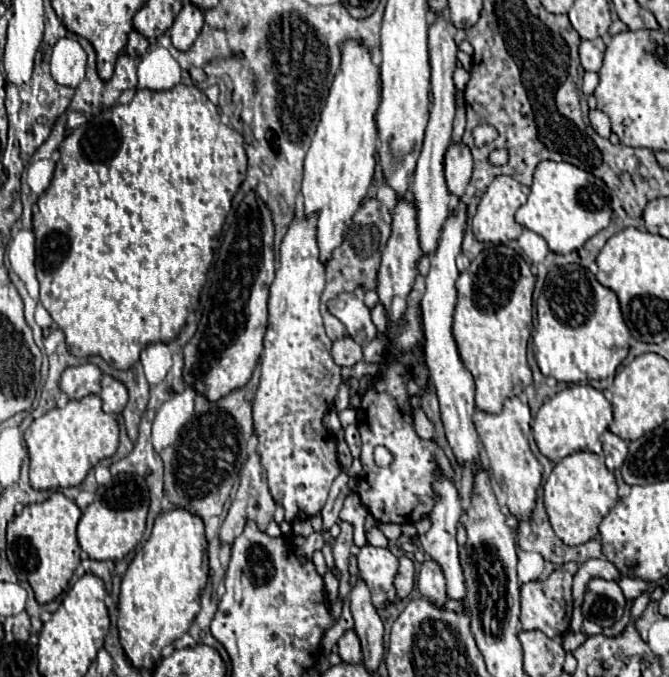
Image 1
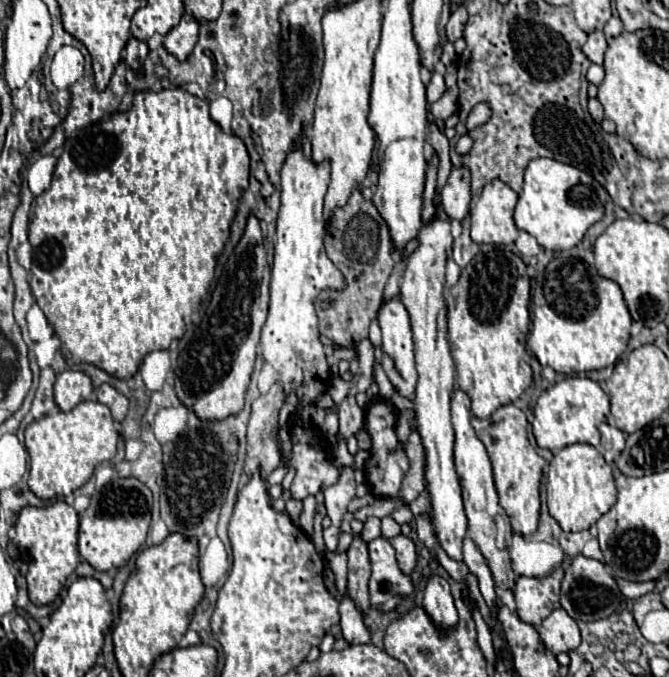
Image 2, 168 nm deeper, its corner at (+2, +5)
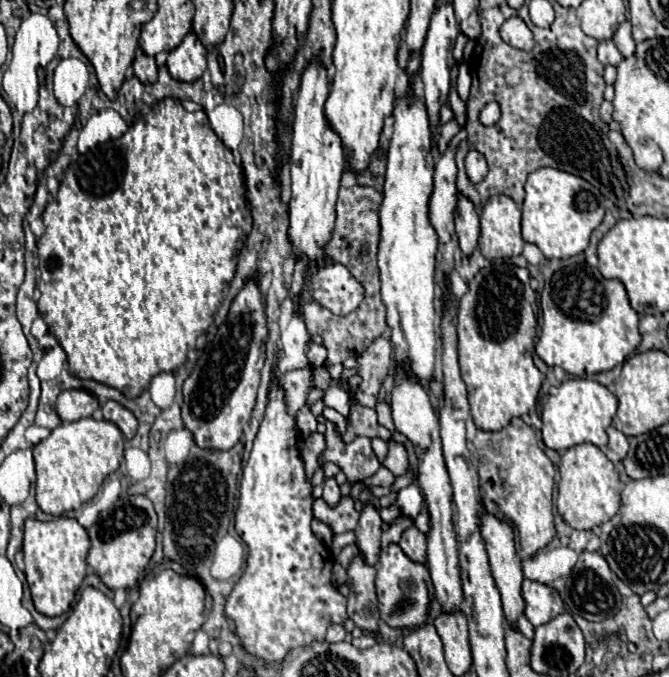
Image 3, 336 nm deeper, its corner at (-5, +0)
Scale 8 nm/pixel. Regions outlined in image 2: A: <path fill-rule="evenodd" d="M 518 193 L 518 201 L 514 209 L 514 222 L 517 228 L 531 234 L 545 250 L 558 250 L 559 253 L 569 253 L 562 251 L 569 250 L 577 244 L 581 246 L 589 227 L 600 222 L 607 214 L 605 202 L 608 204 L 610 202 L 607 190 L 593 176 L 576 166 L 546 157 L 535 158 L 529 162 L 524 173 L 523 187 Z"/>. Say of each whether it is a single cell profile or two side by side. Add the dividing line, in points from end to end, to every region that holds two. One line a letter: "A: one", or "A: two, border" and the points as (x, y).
A: one

